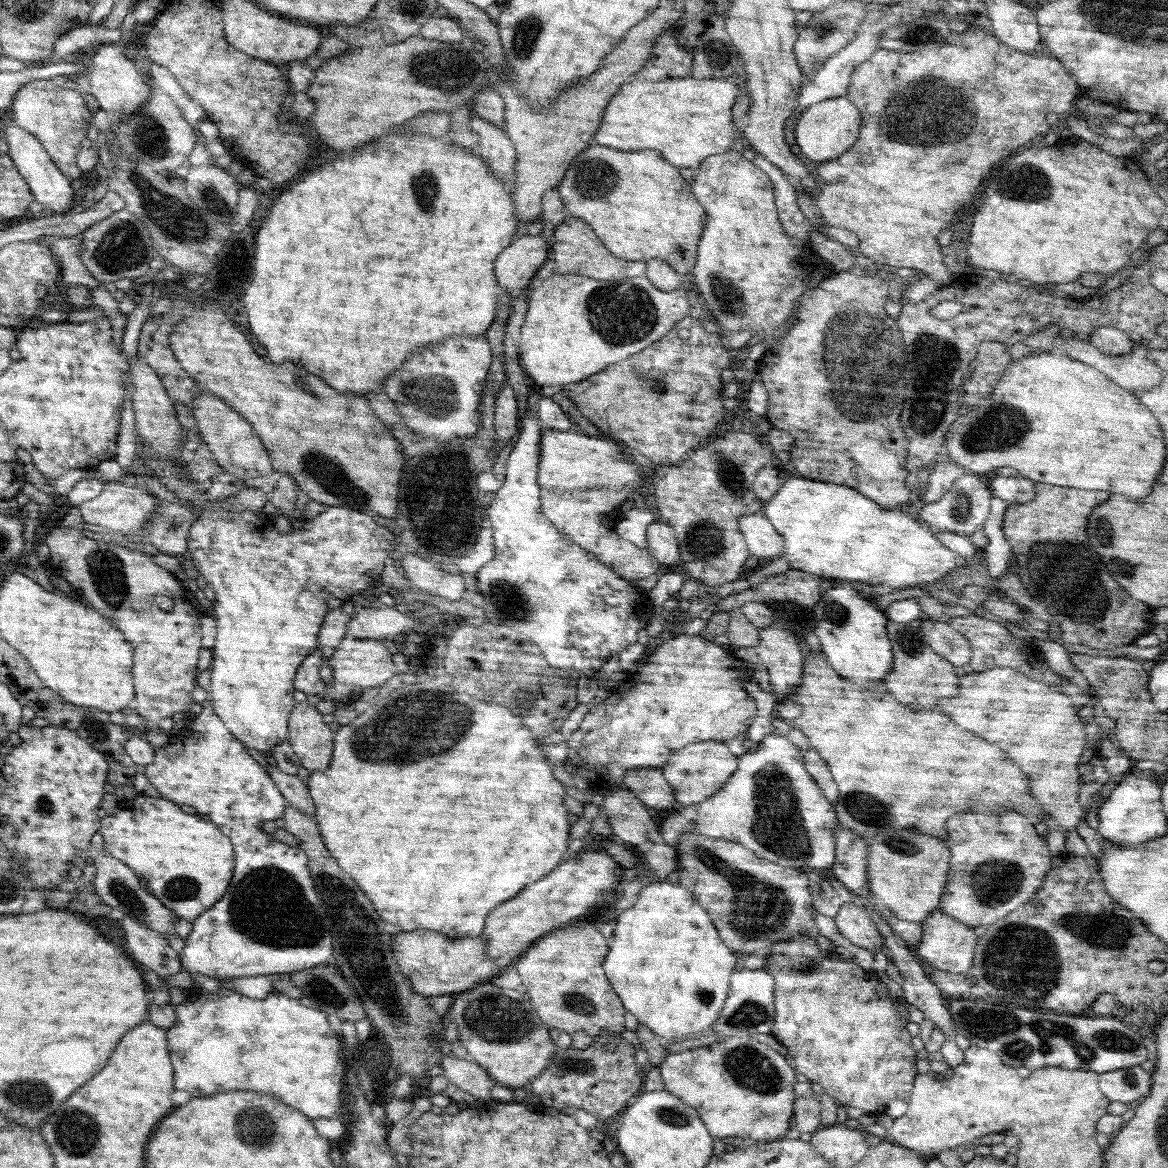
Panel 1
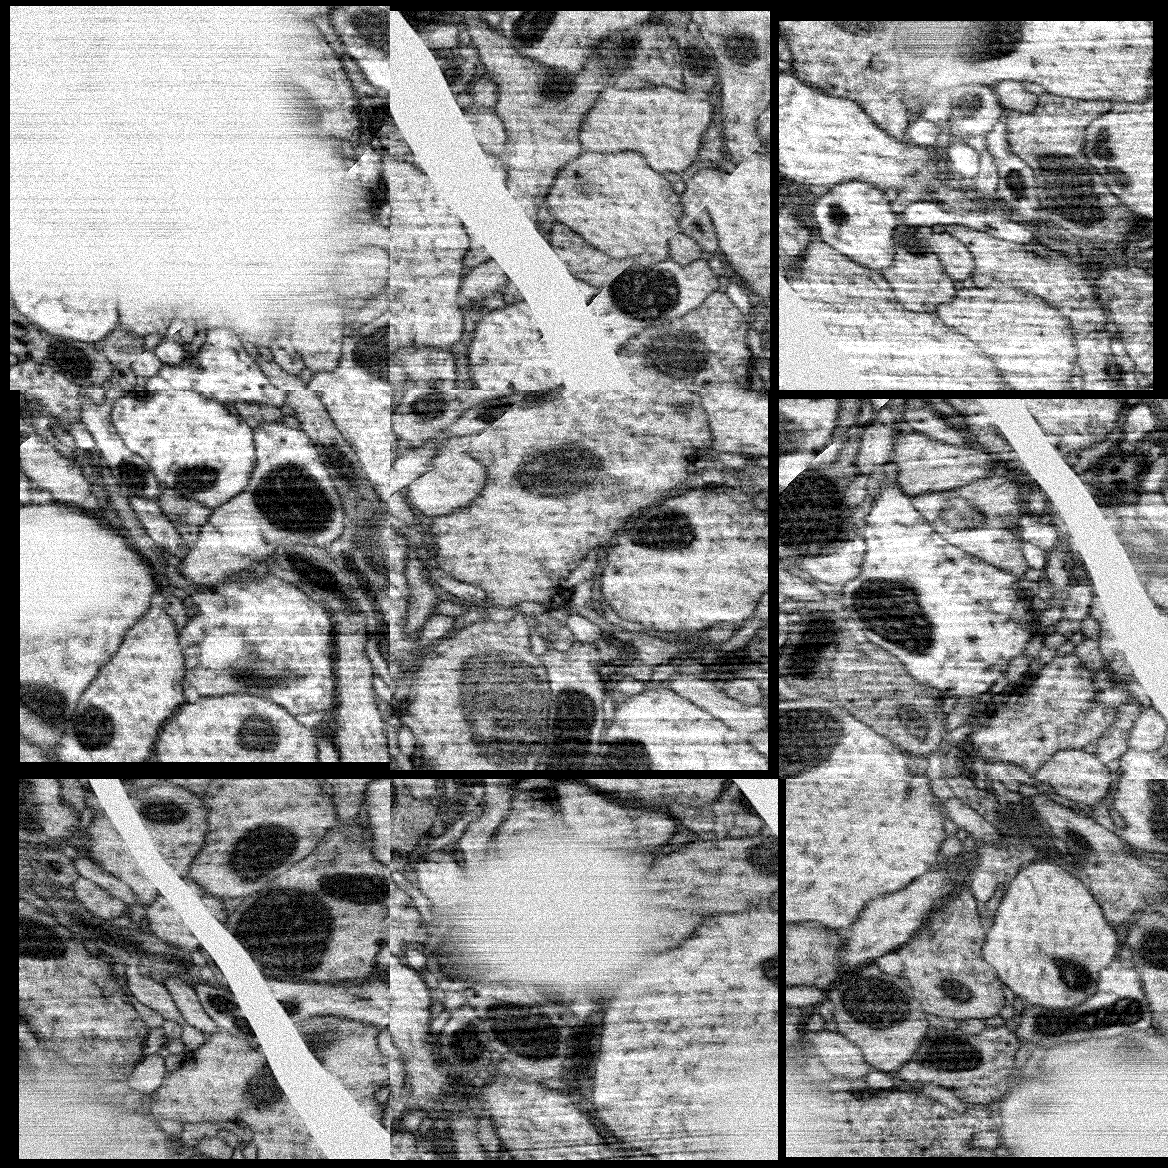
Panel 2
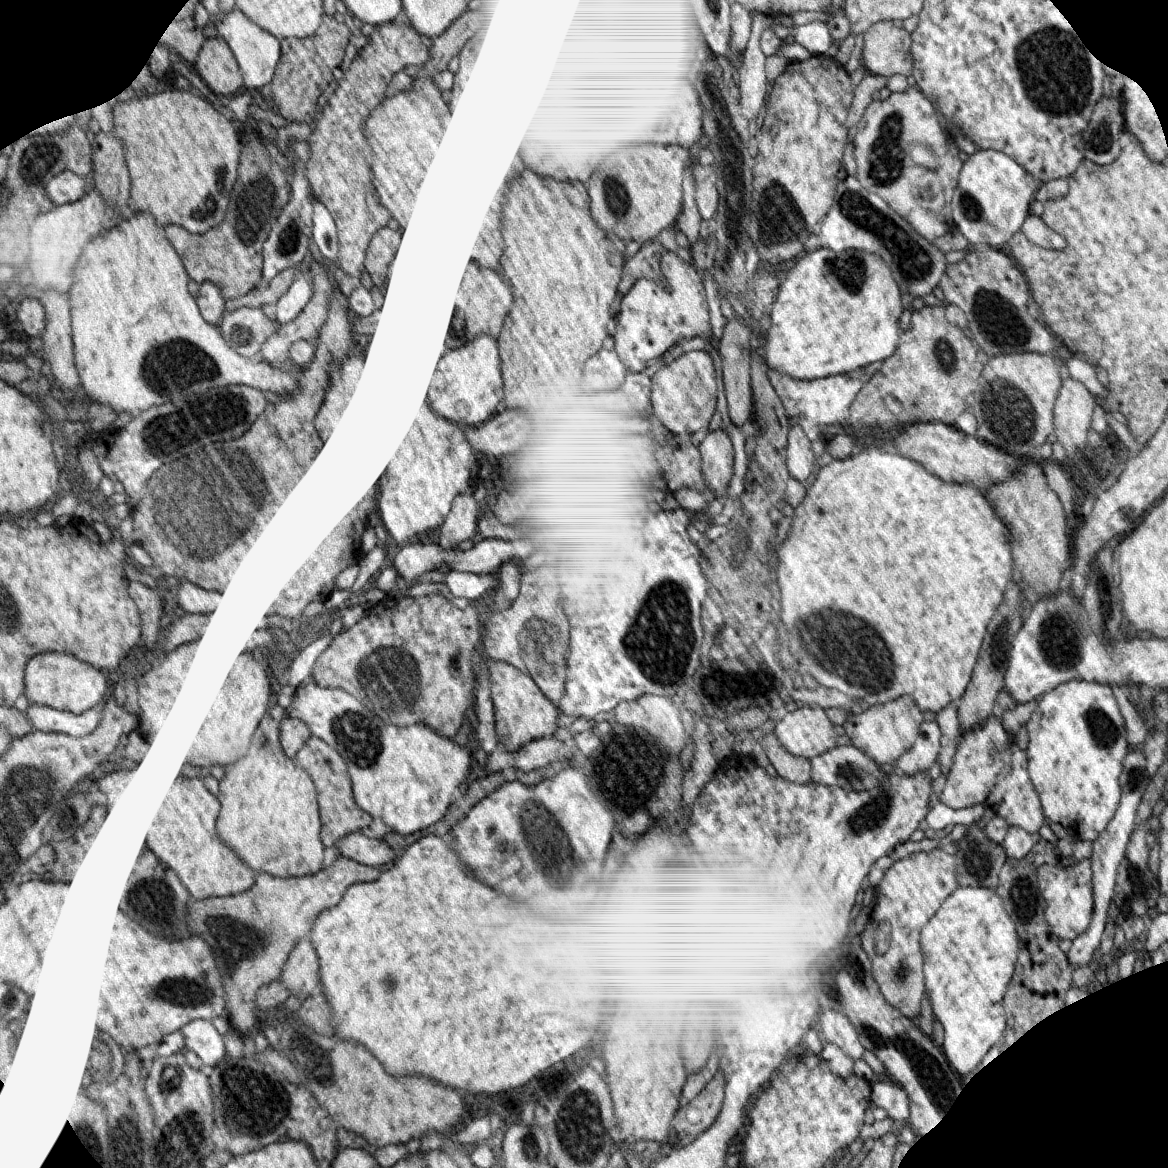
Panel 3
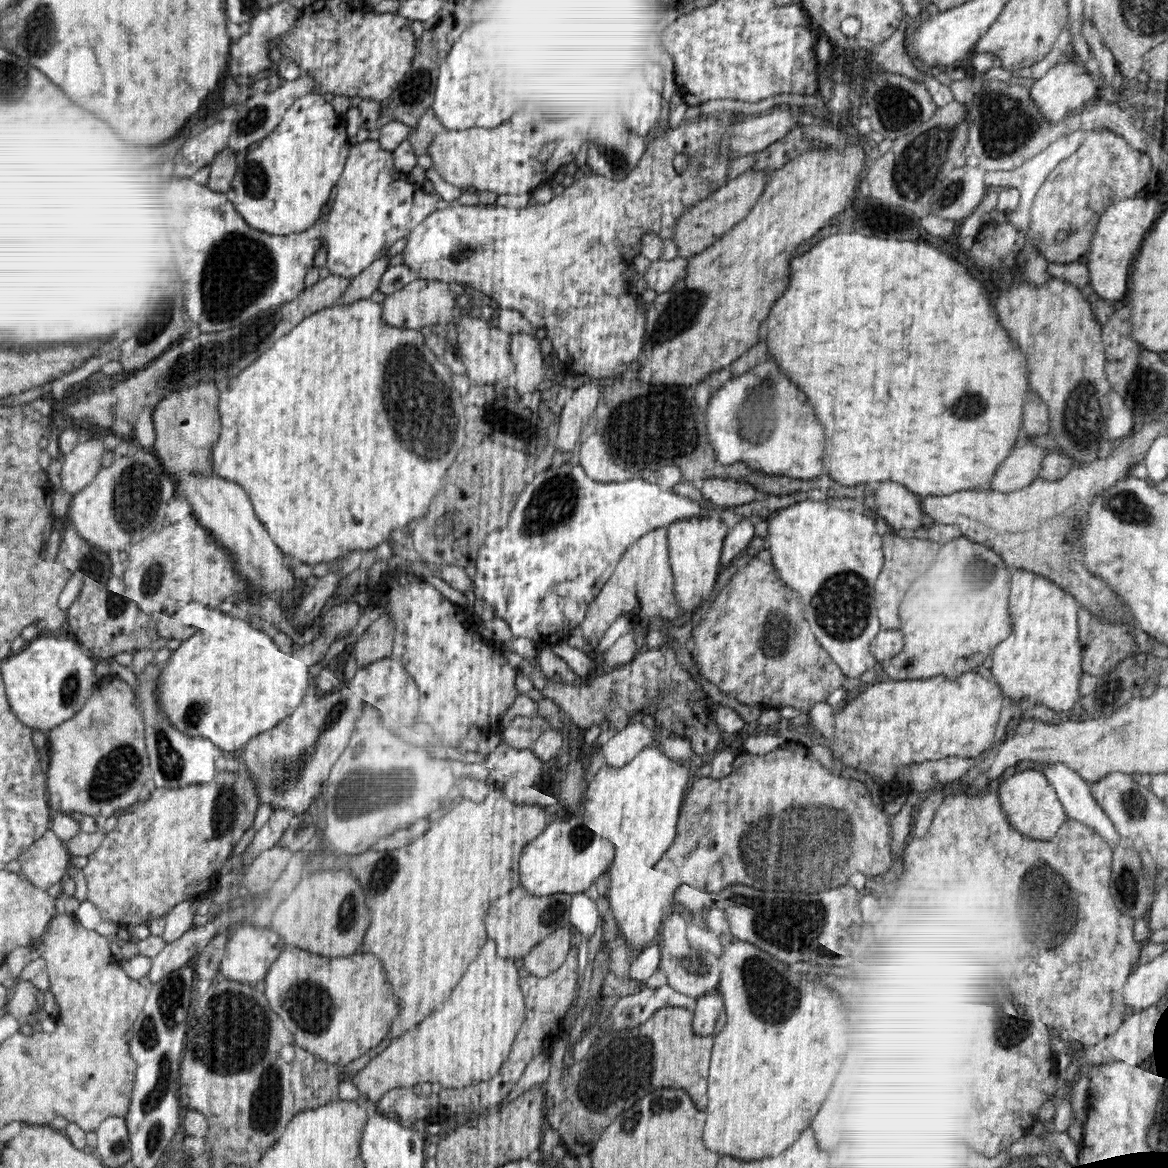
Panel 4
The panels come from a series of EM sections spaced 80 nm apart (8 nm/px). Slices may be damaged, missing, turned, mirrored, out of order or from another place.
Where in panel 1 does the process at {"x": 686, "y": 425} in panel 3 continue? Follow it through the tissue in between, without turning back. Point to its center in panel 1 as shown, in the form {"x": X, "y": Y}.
{"x": 696, "y": 772}

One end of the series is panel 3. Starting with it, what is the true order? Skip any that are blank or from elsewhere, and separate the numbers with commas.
3, 2, 4, 1

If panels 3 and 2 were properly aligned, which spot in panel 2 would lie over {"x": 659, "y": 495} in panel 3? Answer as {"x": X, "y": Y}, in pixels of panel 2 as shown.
{"x": 1007, "y": 701}

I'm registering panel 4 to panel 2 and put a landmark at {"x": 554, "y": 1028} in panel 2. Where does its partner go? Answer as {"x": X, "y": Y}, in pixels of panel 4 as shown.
{"x": 919, "y": 195}

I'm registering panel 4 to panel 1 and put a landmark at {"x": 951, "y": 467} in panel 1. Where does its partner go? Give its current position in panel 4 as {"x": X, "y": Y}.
{"x": 725, "y": 955}

